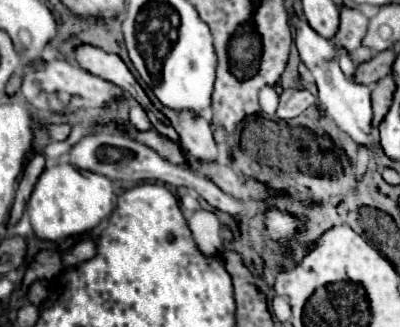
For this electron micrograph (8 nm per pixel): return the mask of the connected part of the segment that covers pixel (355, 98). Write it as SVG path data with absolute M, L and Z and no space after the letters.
M299 18L295 20L295 26L297 26L297 36L295 36L295 44L297 44L297 50L299 50L299 56L303 60L303 64L307 66L307 70L313 74L315 78L315 84L317 84L317 90L319 90L319 102L325 106L327 114L335 120L335 124L347 132L357 144L365 146L369 152L375 152L377 146L375 146L375 136L373 136L373 110L371 110L371 90L369 86L365 84L357 84L357 82L349 82L335 56L337 56L337 50L335 46L319 36L315 30L311 30L311 26L305 22L305 18Z

